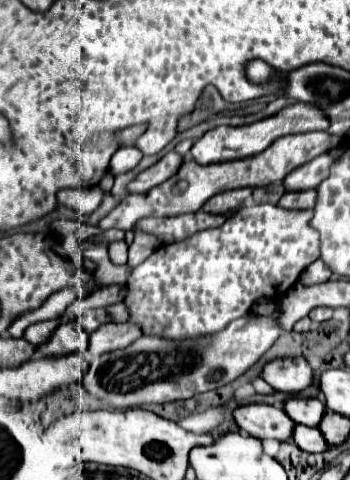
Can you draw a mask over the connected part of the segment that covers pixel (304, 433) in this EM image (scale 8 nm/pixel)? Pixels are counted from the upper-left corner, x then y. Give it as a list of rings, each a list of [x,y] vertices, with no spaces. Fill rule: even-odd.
[[[306,425],[294,427],[292,441],[306,453],[324,453],[328,449],[328,443],[322,439],[322,433],[318,429],[310,429]]]

